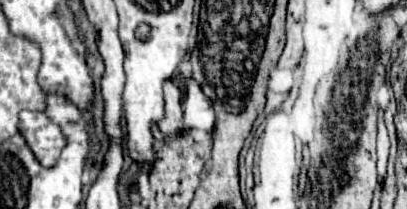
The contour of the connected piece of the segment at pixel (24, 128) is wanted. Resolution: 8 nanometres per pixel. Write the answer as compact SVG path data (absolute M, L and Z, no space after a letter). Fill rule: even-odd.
M21 113L19 133L25 137L29 149L43 167L53 167L65 149L65 135L45 113Z

